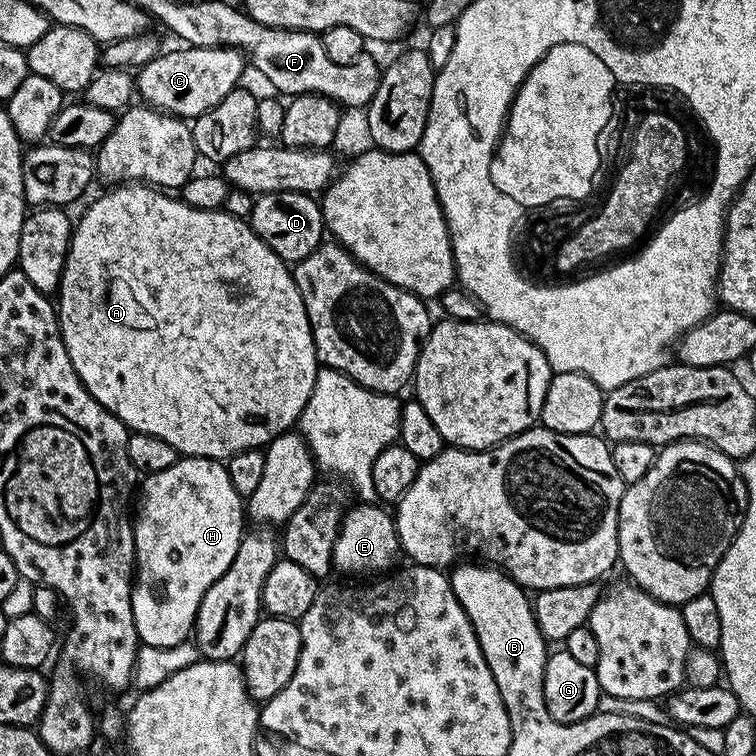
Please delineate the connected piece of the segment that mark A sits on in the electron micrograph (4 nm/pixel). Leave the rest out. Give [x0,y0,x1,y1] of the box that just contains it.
[58,182,318,462]

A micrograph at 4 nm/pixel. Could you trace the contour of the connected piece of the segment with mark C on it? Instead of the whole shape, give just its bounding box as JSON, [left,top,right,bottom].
[138,46,246,118]

